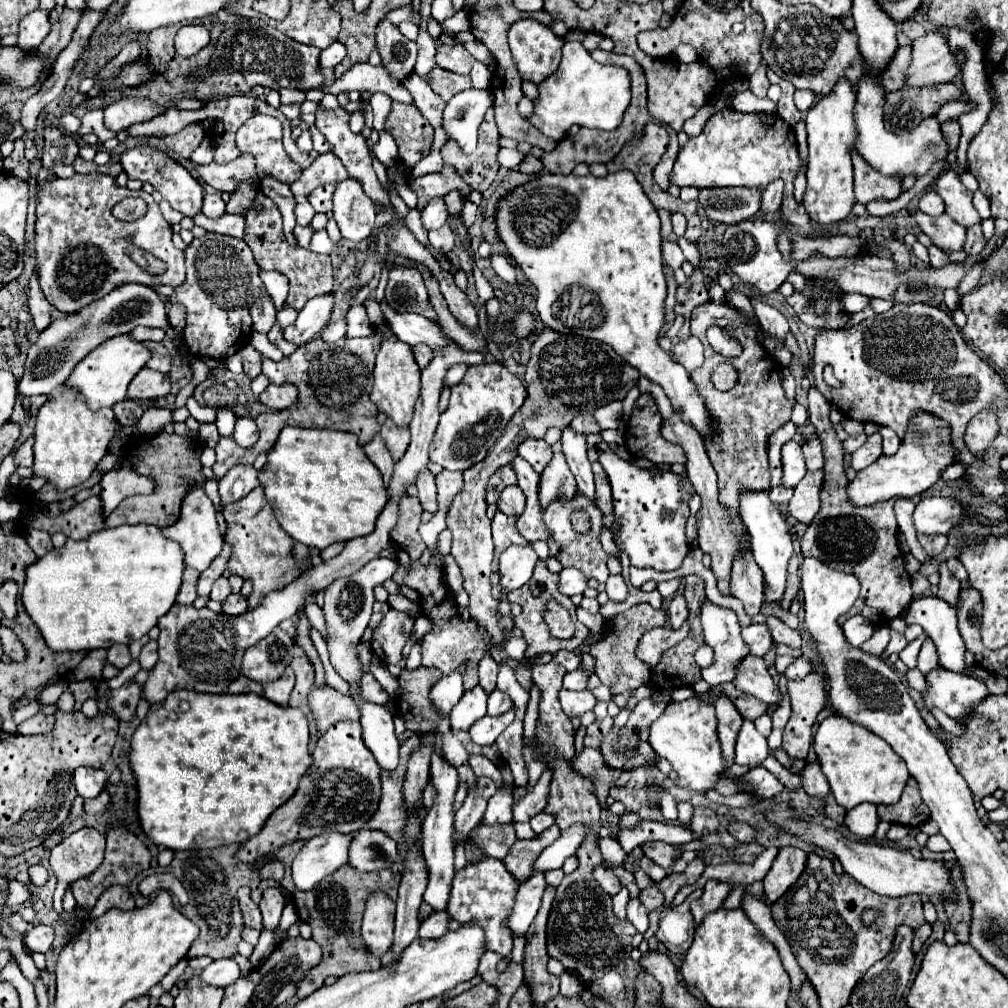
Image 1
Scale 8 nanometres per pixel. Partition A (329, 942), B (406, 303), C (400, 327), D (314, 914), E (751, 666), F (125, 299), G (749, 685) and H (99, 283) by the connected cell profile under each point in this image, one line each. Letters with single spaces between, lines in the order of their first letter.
A D
B
C
E G
F
H

